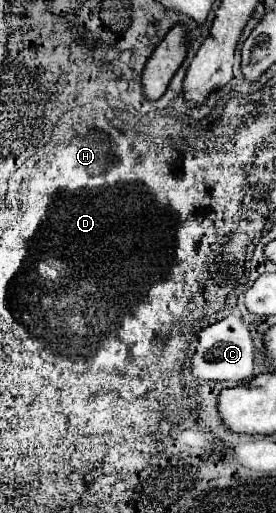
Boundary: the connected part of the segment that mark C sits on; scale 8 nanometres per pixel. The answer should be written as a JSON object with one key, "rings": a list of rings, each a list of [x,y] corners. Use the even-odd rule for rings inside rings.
{"rings":[[[230,315],[214,325],[208,325],[198,335],[198,347],[190,357],[190,373],[196,379],[212,379],[212,381],[244,381],[252,375],[254,367],[254,343],[248,327],[240,315]]]}

